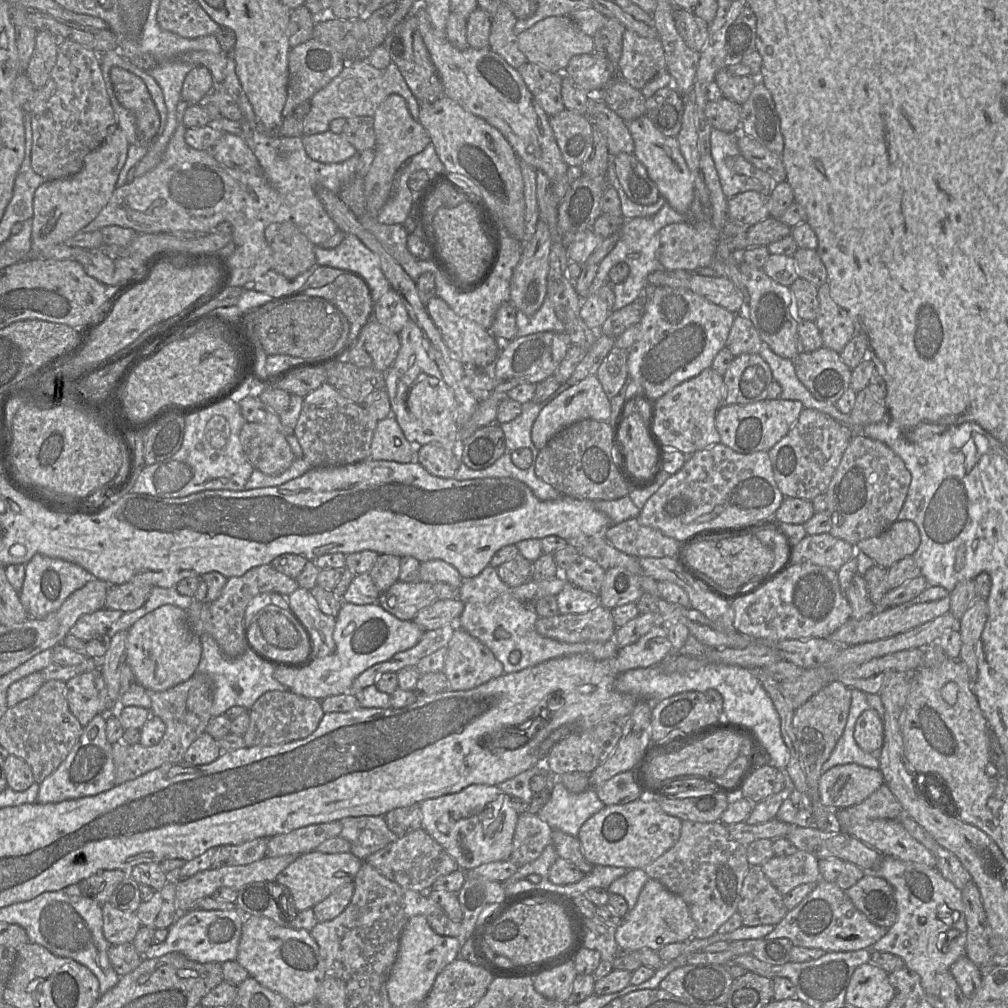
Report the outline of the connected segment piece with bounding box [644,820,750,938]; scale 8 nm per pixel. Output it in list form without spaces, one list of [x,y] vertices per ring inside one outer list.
[[[682,821],[676,844],[644,868],[649,878],[659,881],[688,905],[695,922],[693,937],[707,938],[737,912],[744,878],[750,868],[747,846],[733,840],[720,821],[701,823]]]

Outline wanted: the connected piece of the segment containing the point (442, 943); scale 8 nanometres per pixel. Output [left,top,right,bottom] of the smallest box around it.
[386,916,462,1007]

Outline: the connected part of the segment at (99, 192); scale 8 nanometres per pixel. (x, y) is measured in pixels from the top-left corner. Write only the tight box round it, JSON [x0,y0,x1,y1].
[30,127,129,254]

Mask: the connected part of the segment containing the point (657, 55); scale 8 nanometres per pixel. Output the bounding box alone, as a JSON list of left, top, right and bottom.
[617,29,666,90]

